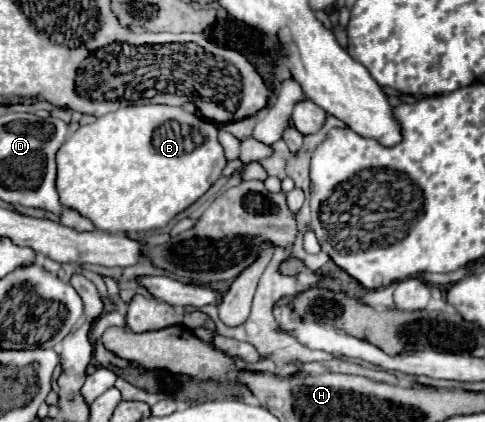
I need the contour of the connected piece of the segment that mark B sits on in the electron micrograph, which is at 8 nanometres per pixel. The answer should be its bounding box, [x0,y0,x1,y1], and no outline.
[56,104,226,234]

